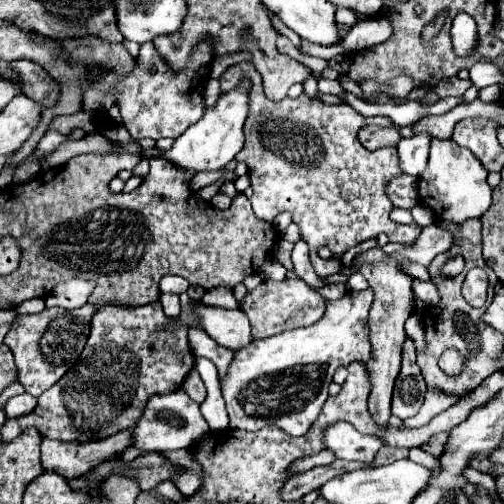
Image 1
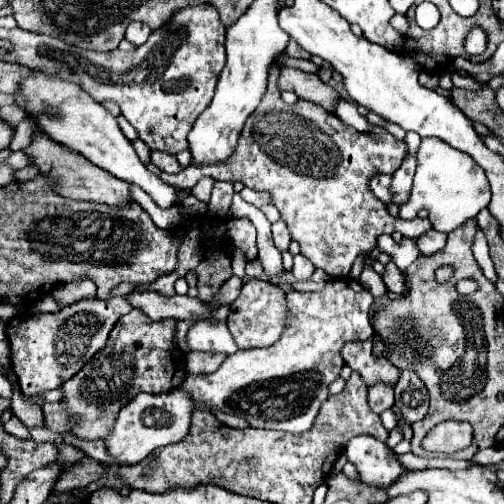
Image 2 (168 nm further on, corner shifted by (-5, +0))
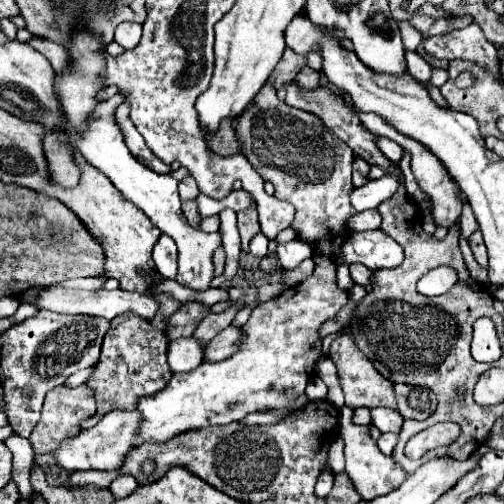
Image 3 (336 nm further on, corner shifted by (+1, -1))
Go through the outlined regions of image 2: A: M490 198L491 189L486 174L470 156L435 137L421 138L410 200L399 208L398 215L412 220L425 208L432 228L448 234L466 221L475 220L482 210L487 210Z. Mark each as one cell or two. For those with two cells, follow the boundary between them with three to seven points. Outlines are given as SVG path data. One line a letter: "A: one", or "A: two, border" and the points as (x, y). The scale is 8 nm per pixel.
A: one

